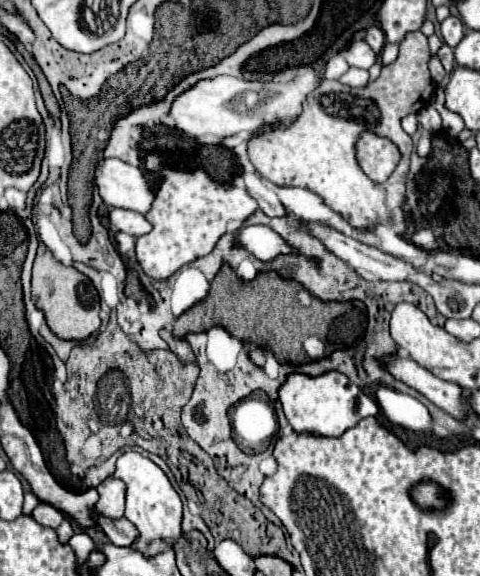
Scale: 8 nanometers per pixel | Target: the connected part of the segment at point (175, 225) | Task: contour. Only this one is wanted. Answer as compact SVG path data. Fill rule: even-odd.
M148 153L144 165L148 171L162 173L162 183L156 191L156 207L146 215L154 229L136 239L136 257L144 273L154 279L168 279L180 267L208 255L226 233L228 221L246 221L258 211L258 203L248 195L244 185L220 185L204 171L170 171L162 167L156 153Z

